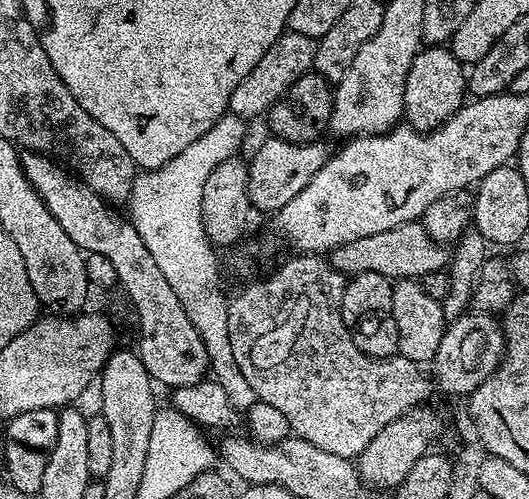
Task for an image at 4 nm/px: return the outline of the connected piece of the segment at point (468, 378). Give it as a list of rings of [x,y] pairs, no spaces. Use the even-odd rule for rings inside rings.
[[[465,312],[448,325],[441,336],[441,348],[437,348],[433,369],[433,382],[447,394],[470,396],[503,361],[505,343],[503,327],[498,317],[486,312]]]

